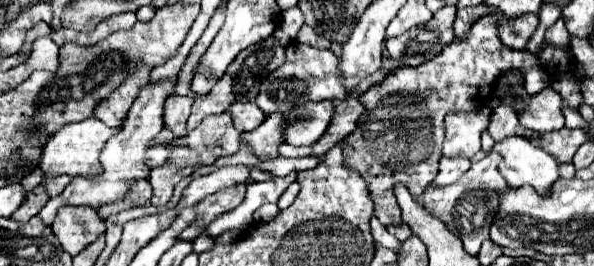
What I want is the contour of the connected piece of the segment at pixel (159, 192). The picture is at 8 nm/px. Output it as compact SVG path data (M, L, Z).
M175 147L169 159L161 167L153 167L149 175L149 183L153 187L151 205L165 205L171 195L173 187L195 169L203 165L215 163L217 157L223 155L221 147L213 149L189 149L189 147Z

